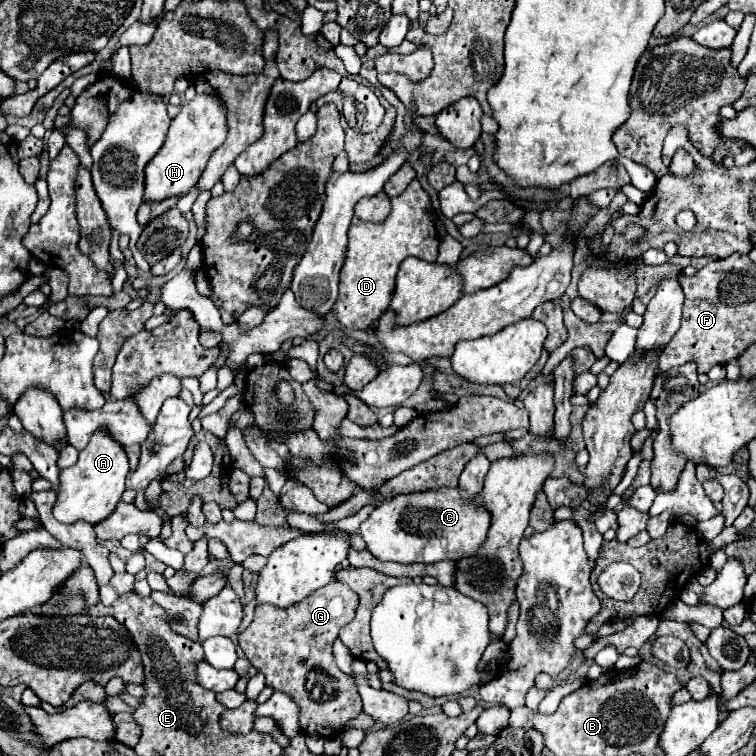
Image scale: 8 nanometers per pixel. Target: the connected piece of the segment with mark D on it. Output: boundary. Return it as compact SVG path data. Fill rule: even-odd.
M414 179L412 185L408 185L408 189L400 197L392 199L392 213L388 215L386 221L382 221L378 225L376 223L358 223L358 225L352 225L352 229L350 229L350 241L348 241L348 257L346 257L344 269L340 273L340 295L338 295L336 307L334 307L334 311L338 315L338 321L344 327L354 327L354 329L374 327L374 323L380 317L380 313L384 313L390 307L392 293L396 289L398 267L400 267L400 263L408 255L422 257L424 261L436 261L440 239L436 235L434 217L432 217L430 211L432 211L430 195L422 189L420 181Z

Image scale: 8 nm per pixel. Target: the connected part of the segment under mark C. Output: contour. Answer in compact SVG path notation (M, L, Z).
M440 487L424 493L406 493L384 499L384 503L360 525L360 535L366 541L366 549L382 561L406 565L446 559L460 561L476 555L476 551L486 543L490 523L490 511L480 505L476 497L462 499L460 487Z

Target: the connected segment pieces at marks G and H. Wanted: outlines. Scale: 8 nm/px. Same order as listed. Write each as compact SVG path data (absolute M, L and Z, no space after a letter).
M330 581L328 585L310 593L304 601L298 601L286 609L278 609L276 605L270 605L270 603L258 605L254 611L254 621L238 637L240 647L246 653L246 657L250 659L250 663L266 675L266 685L270 685L274 691L284 691L284 693L292 695L294 701L300 705L302 733L316 731L322 737L332 737L336 731L336 735L340 735L342 729L346 727L346 723L356 719L364 711L360 695L356 691L356 685L352 683L352 677L342 673L336 667L334 655L332 655L332 643L338 637L340 627L344 627L348 621L352 621L356 605L358 605L358 597L356 597L356 593L352 593L352 589L348 589L348 585Z
M218 91L212 95L196 95L190 103L184 103L180 113L172 119L166 143L160 147L160 153L146 165L146 185L144 201L164 201L170 197L186 195L200 179L206 161L212 151L218 149L226 139L226 109L220 103Z

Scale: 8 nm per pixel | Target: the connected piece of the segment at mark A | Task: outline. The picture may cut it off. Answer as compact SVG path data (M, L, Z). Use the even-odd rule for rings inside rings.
M98 429L90 437L86 449L80 451L78 461L72 467L60 471L60 493L54 507L54 517L62 523L74 523L78 519L84 519L94 525L96 521L102 521L120 501L126 489L128 471L130 463L124 447L106 429Z

